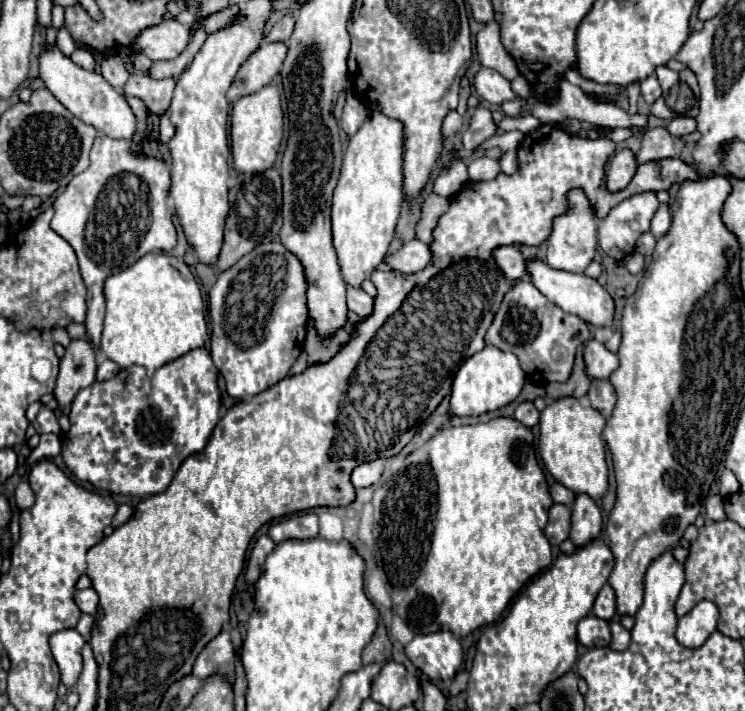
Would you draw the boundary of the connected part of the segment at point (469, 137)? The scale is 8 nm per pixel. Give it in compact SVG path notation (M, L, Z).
M478 106L470 126L464 132L464 138L462 138L464 148L478 148L478 146L482 146L484 140L488 140L488 138L492 138L496 134L496 128L498 126L496 126L496 122L492 118L492 112L488 108Z

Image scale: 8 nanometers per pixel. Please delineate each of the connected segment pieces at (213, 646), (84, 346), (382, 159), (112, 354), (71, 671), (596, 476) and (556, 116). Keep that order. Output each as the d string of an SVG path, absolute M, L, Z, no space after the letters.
M222 630L216 638L212 638L204 646L204 650L198 654L194 662L192 672L198 678L206 678L214 672L222 672L228 676L230 682L234 682L234 646L228 630Z
M72 340L60 360L60 374L56 380L58 408L68 414L76 394L96 380L96 350L88 340Z
M372 108L362 128L350 138L348 150L344 154L342 170L338 184L334 188L332 196L332 234L334 234L334 248L338 254L338 264L342 270L342 276L346 284L360 288L366 278L370 278L370 272L376 270L388 252L388 246L394 238L394 228L400 216L402 206L402 124L398 120L390 120L378 112L378 108Z
M164 252L142 256L130 268L106 278L104 298L106 320L100 350L120 368L138 364L150 374L170 360L204 346L208 338L202 292L182 258Z
M66 628L50 634L50 650L60 668L62 684L66 688L72 688L80 676L80 670L82 670L80 650L84 642L86 640L74 628Z
M560 398L540 412L540 456L546 470L572 492L602 498L608 490L608 466L604 440L600 438L606 418L590 406L582 406L576 398Z
M560 80L558 82L558 96L560 96L560 102L554 104L554 106L548 106L548 104L542 104L542 106L534 106L532 110L532 116L536 116L540 122L544 124L560 124L562 120L566 118L578 118L578 120L586 120L590 124L596 124L596 126L606 126L606 128L614 128L614 126L620 126L620 128L628 128L630 124L646 130L648 128L648 116L644 114L634 114L634 116L628 116L626 110L618 108L616 104L612 102L600 102L596 98L592 98L592 94L584 92L582 88L578 86L572 86L568 80Z

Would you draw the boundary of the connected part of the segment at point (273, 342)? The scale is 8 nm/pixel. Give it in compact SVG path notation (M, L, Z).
M280 242L258 244L250 254L240 258L232 268L218 276L218 282L210 290L210 318L212 318L212 336L210 336L210 354L214 366L226 380L226 390L232 398L244 400L252 398L282 378L304 350L306 336L306 280L300 260L288 252Z

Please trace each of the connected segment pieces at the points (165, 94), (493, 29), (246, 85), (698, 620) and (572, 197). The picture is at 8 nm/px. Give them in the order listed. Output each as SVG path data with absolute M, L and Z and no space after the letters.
M130 74L128 82L124 84L122 90L124 90L124 96L140 98L150 112L160 116L170 106L174 86L176 86L176 82L172 78L152 80L144 74Z
M496 20L486 24L478 32L476 50L478 50L478 60L484 68L492 68L506 78L518 76L518 64L510 56L510 52L504 48L504 44L500 40L500 26L498 26Z
M264 42L250 56L250 60L246 60L246 64L242 64L232 88L226 94L226 98L230 102L236 102L238 98L242 98L246 94L254 94L260 88L268 86L272 82L272 78L280 72L282 62L286 58L286 50L288 48L282 42L278 42L278 44Z
M710 600L698 602L686 616L678 620L676 640L686 648L702 646L718 624L718 606Z
M572 188L566 194L566 202L568 202L568 210L554 218L552 234L548 238L546 262L552 268L582 274L586 270L586 266L592 262L596 246L598 246L598 242L596 242L596 214L594 214L594 208L582 188Z

